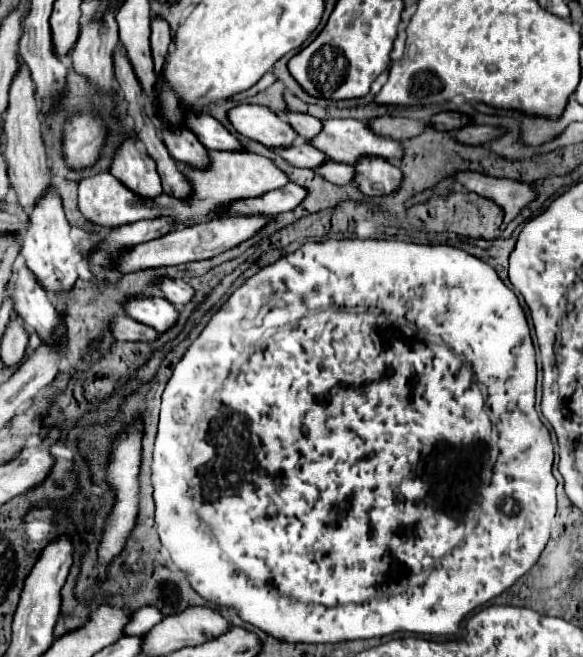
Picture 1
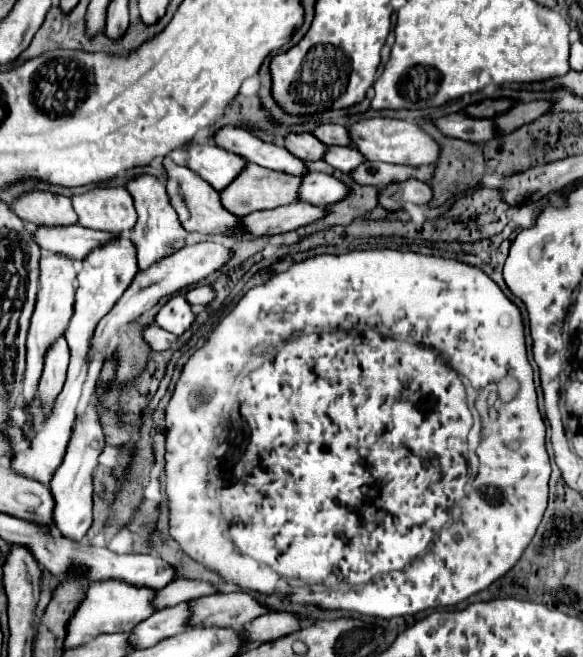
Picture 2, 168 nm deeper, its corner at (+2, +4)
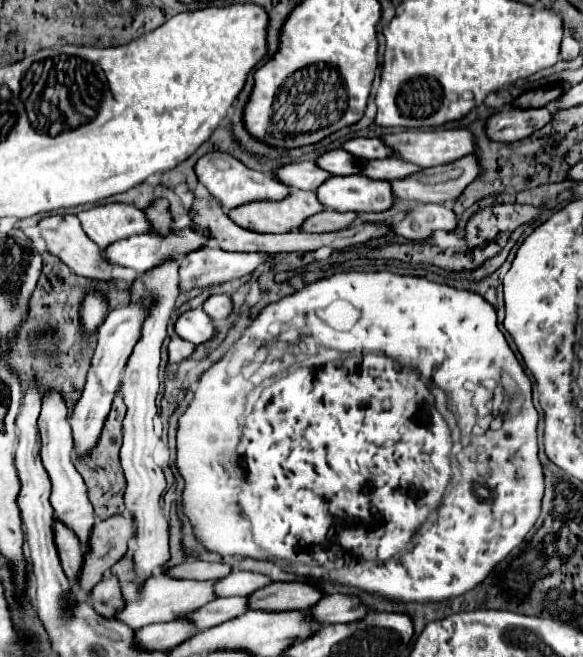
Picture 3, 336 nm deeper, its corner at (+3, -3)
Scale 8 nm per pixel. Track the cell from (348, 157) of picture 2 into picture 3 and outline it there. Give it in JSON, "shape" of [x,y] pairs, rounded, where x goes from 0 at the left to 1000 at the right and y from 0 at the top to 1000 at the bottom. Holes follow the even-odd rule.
{"shape":[[[664,239],[664,242],[650,242],[650,245],[630,245],[630,257],[623,257],[619,266],[643,269],[643,272],[654,272],[654,275],[674,275],[674,272],[684,272],[684,269],[698,269],[698,266],[719,260],[719,257],[722,254],[715,254],[715,251],[698,251],[688,242]]]}

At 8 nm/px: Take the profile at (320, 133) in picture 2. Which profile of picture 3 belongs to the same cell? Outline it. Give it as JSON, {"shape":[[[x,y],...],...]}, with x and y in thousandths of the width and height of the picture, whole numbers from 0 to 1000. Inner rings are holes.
{"shape":[[[609,209],[609,212],[599,212],[588,218],[588,227],[595,233],[602,233],[605,239],[619,239],[626,245],[636,245],[636,242],[660,242],[660,239],[671,239],[674,230],[650,212],[630,212],[630,209]]]}

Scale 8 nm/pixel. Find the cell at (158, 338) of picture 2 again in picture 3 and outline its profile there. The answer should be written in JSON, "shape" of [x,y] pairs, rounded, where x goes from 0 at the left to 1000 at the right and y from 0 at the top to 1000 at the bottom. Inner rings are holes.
{"shape":[[[293,513],[286,534],[290,534],[290,553],[310,553],[317,543],[324,543],[334,534],[334,525],[317,516]]]}

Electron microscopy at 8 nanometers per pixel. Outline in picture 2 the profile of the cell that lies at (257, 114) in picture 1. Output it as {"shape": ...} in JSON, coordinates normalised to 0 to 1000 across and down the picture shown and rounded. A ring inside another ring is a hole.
{"shape":[[[497,204],[494,210],[487,210],[487,222],[494,222],[501,234],[521,244],[556,244],[559,228],[566,225],[535,204]]]}

